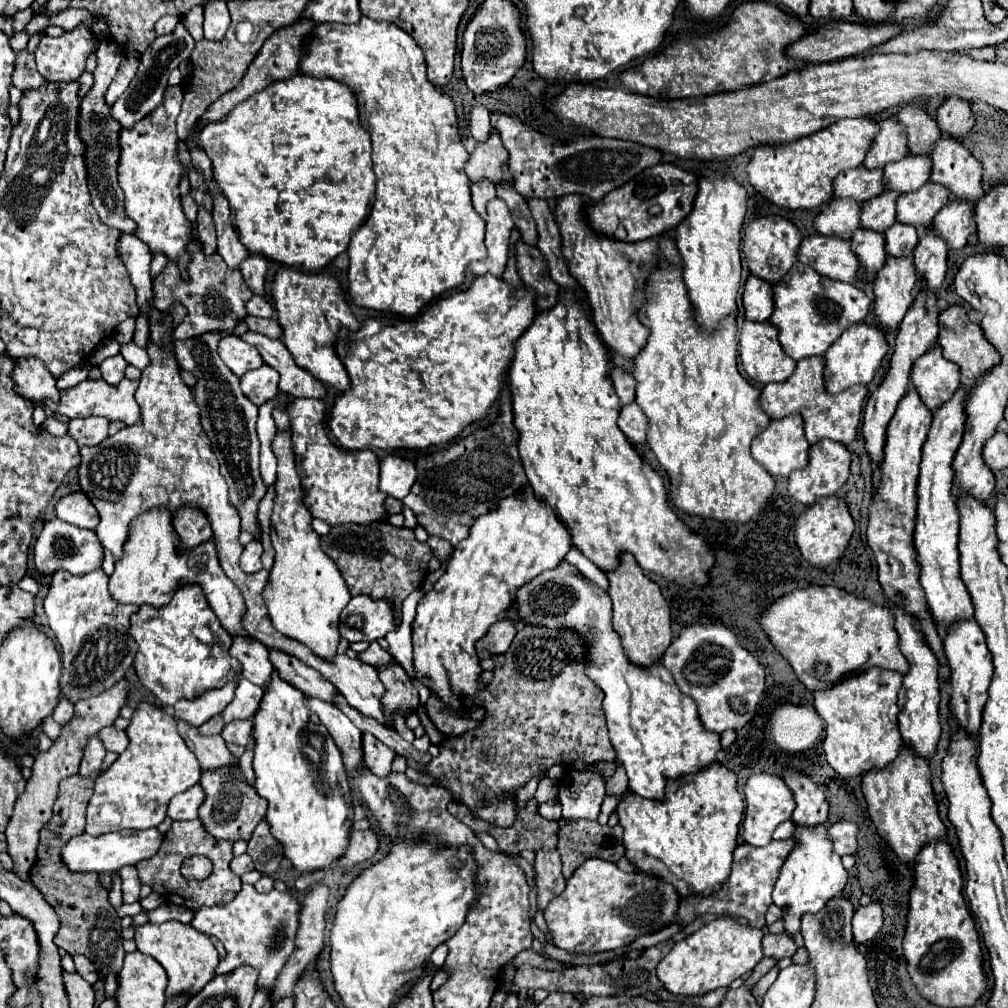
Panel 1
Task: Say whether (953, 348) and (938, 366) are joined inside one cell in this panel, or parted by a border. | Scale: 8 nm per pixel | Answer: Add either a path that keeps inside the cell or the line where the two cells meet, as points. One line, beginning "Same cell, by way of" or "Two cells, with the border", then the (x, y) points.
Two cells, with the border (938, 346), (942, 348), (945, 358), (958, 365), (963, 380)

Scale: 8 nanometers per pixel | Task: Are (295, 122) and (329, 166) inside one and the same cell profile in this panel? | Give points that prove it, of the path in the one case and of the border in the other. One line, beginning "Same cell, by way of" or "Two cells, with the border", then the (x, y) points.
Same cell, by way of (330, 151)

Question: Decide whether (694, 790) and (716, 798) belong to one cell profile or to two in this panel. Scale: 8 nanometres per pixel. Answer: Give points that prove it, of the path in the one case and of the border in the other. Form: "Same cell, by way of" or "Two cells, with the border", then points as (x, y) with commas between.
Same cell, by way of (696, 798)

